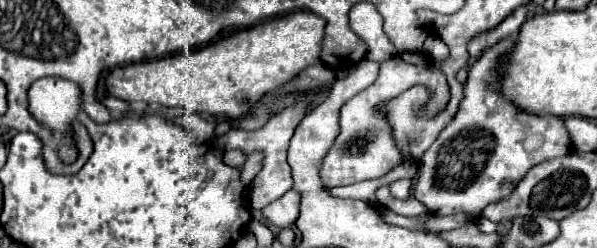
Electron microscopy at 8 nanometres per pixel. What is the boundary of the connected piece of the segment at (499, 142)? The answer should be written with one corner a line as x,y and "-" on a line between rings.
512,38
488,48
470,68
464,86
464,98
452,122
438,134
434,144
418,162
418,182
412,196
428,208
428,214
448,216
456,212
478,214
490,202
508,198
514,184
542,160
564,156
572,150
570,136
562,118
556,116
520,116
512,104
504,104
496,92
484,88
488,68
496,52
504,52

